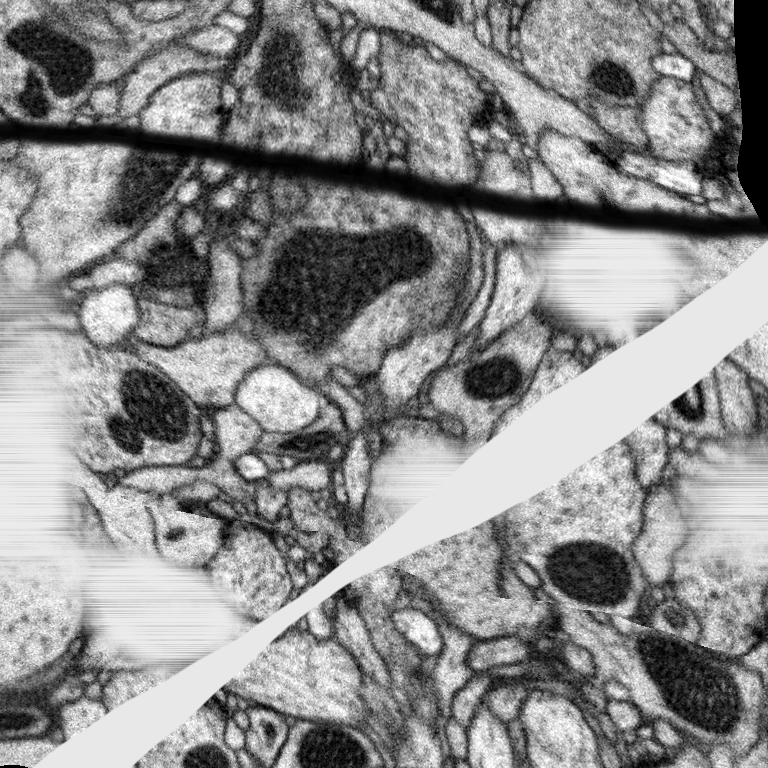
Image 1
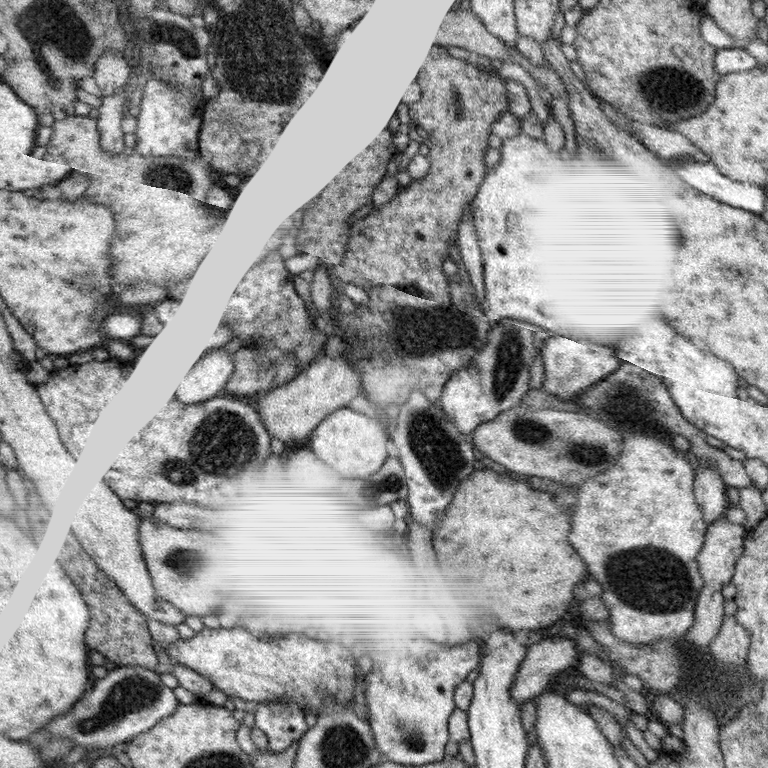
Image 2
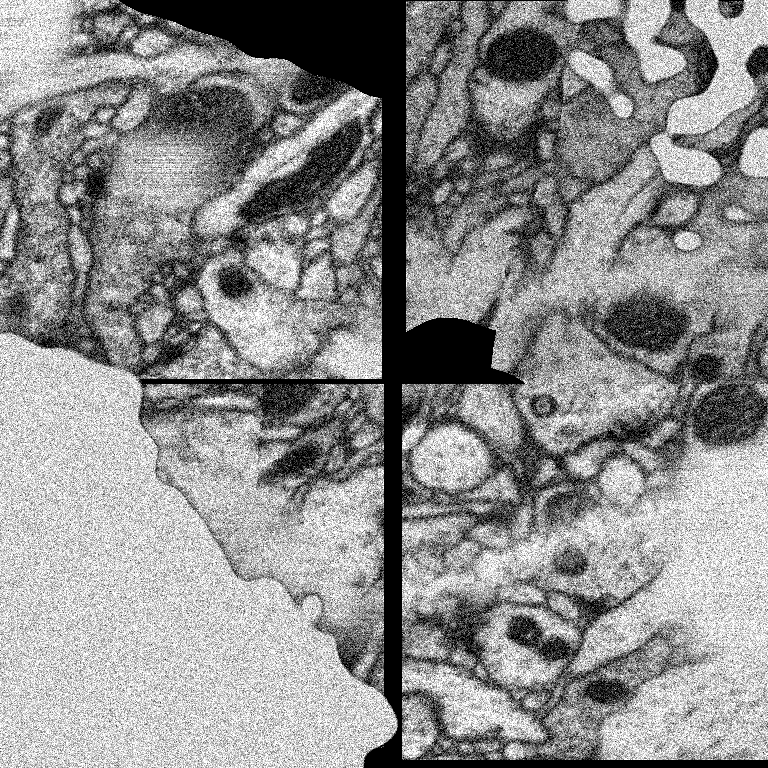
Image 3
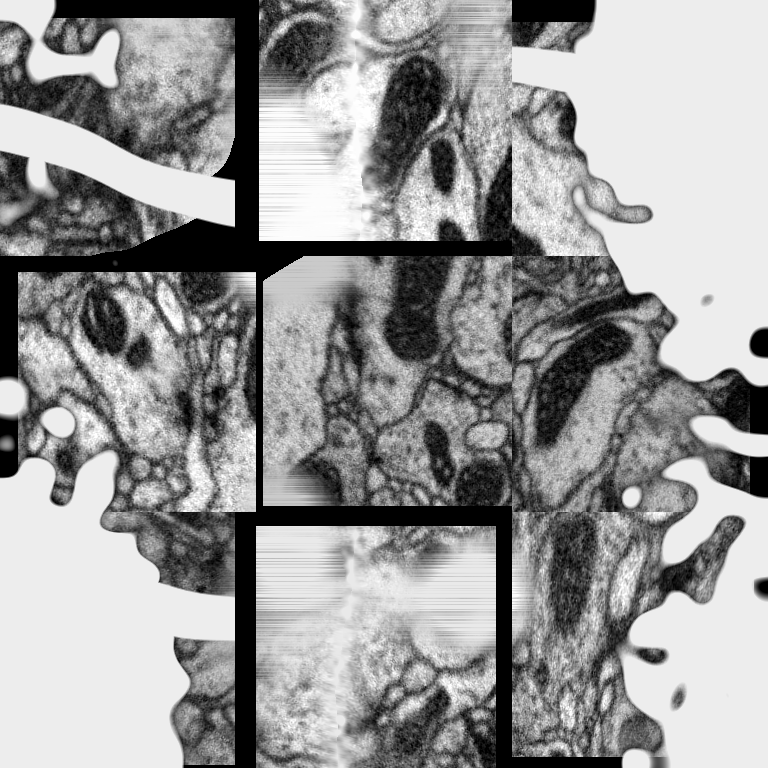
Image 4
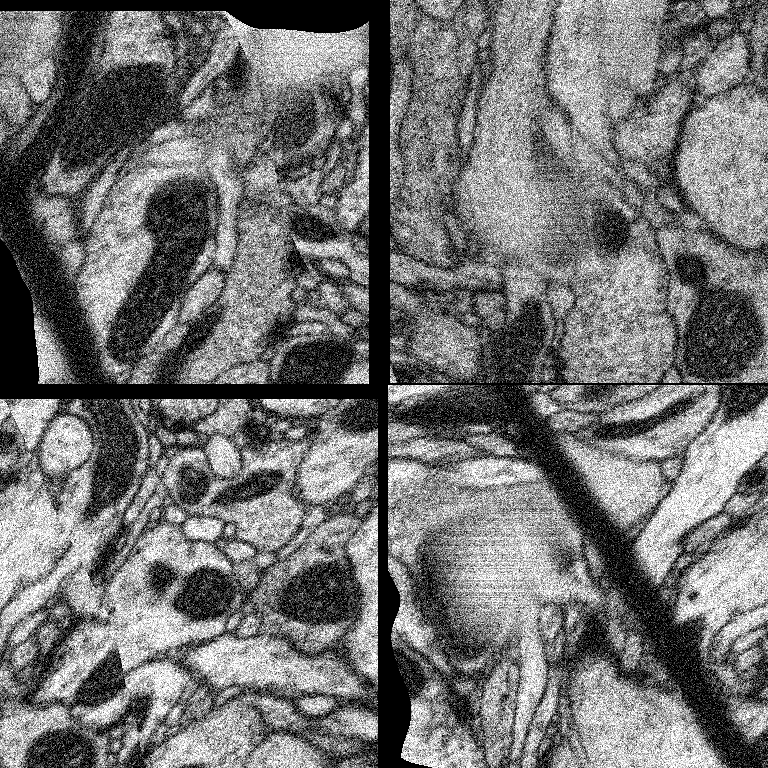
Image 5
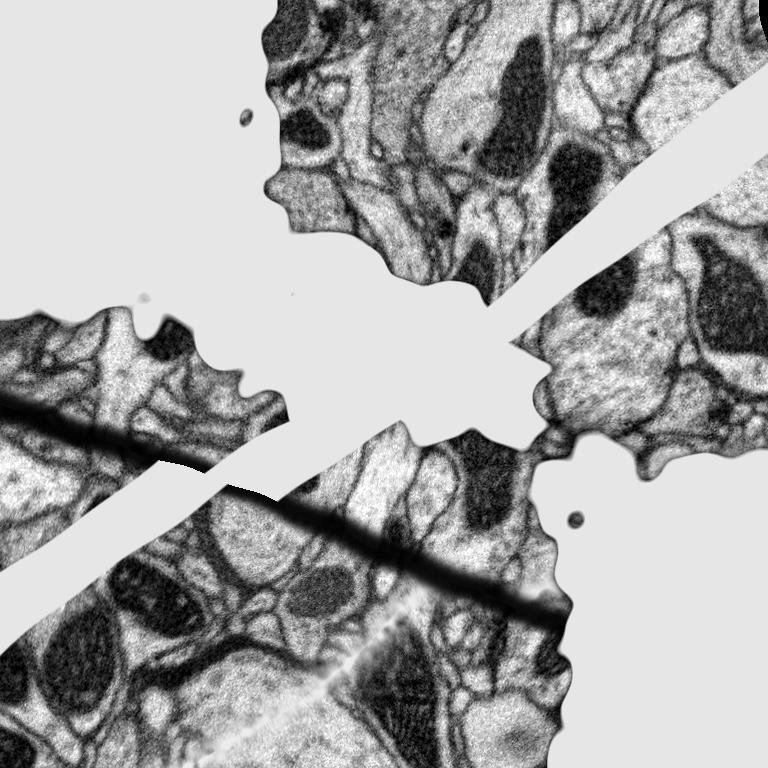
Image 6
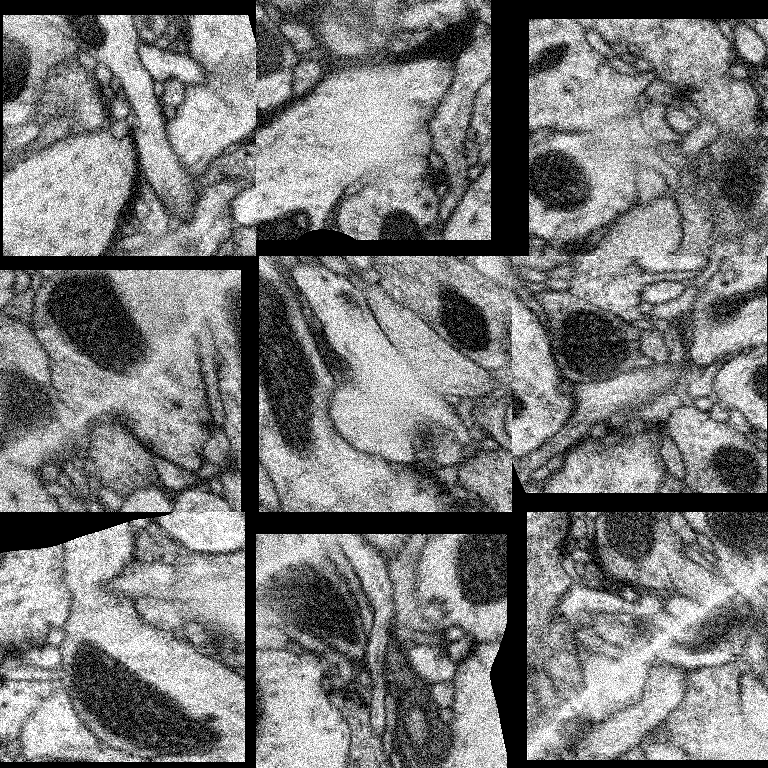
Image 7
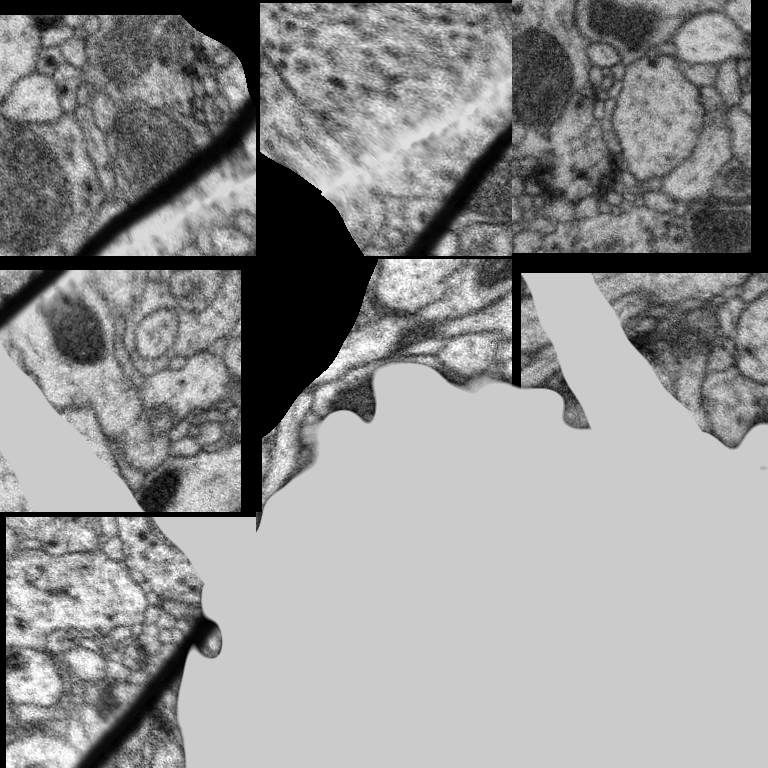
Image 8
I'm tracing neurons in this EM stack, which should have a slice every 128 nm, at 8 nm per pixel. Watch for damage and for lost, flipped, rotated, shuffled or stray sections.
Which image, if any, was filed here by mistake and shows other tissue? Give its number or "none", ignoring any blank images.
8

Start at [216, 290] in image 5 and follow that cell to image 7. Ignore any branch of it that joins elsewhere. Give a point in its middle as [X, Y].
[761, 710]

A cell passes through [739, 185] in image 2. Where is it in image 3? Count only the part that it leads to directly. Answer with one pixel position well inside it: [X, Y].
[228, 400]

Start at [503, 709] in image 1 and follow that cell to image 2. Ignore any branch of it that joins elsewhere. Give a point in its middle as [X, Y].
[550, 658]

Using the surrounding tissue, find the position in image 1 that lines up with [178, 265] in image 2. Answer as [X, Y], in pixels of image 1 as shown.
[98, 226]

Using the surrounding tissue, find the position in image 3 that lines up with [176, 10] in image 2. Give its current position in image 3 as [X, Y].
[302, 132]

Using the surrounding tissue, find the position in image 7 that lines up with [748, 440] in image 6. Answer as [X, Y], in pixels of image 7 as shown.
[77, 491]

